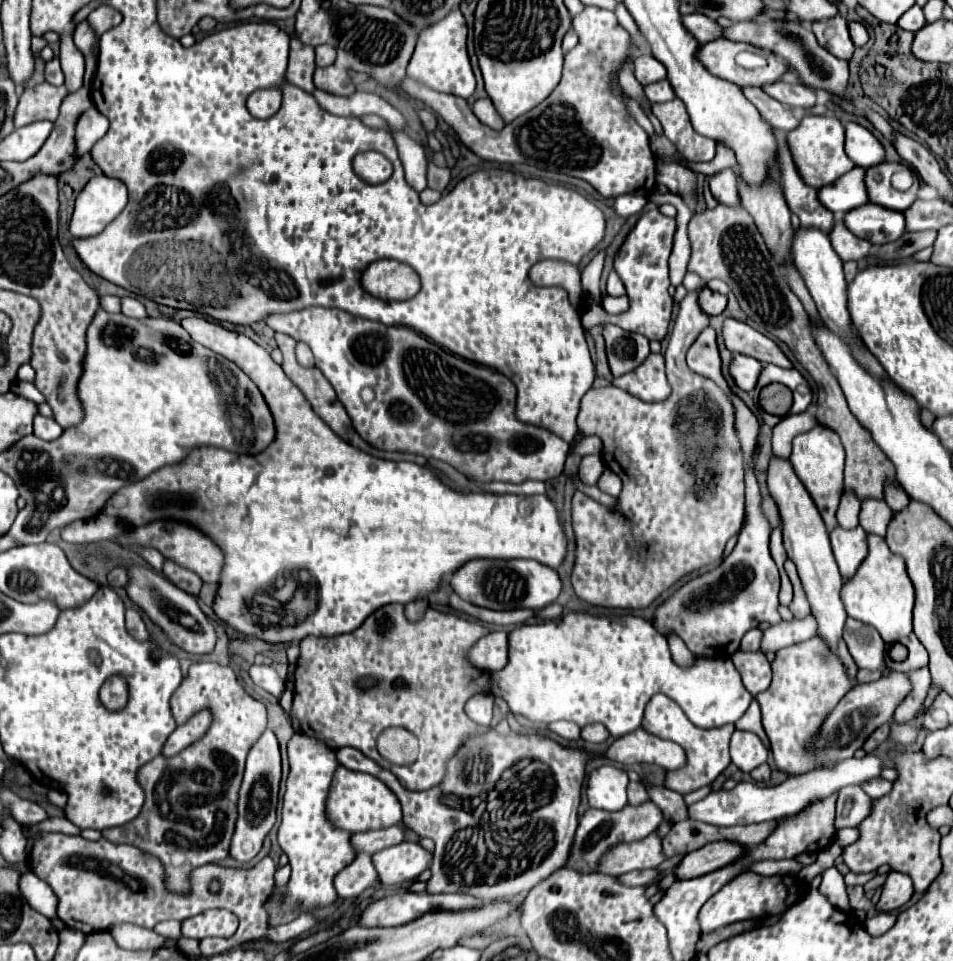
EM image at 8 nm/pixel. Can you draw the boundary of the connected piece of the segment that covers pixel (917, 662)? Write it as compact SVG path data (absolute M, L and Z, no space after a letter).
M914 633L908 635L908 637L904 637L902 643L904 643L904 645L908 647L908 651L910 651L908 659L902 661L902 663L894 663L892 659L888 659L888 661L886 661L886 667L888 667L888 669L908 673L908 671L914 671L916 667L926 667L926 665L928 665L928 651L926 651L924 645L916 639Z

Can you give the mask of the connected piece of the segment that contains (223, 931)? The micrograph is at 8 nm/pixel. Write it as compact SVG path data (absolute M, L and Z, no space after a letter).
M208 909L182 923L182 937L232 937L236 931L236 915L228 909Z

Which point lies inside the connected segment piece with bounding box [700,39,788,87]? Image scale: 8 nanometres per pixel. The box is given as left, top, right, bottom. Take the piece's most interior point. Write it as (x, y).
(718, 56)

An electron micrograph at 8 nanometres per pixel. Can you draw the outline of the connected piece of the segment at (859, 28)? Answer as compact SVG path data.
M850 21L850 23L848 23L848 31L850 31L850 39L852 39L852 43L854 43L856 47L862 47L862 45L868 41L868 31L864 29L864 25Z

